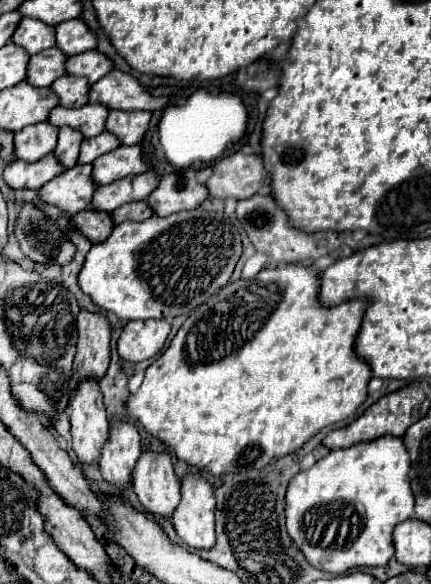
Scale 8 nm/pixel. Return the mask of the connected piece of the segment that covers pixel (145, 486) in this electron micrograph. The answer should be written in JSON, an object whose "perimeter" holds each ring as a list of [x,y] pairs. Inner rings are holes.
{"perimeter":[[[146,451],[134,469],[134,491],[146,513],[172,519],[180,503],[180,481],[174,475],[170,455]]]}

